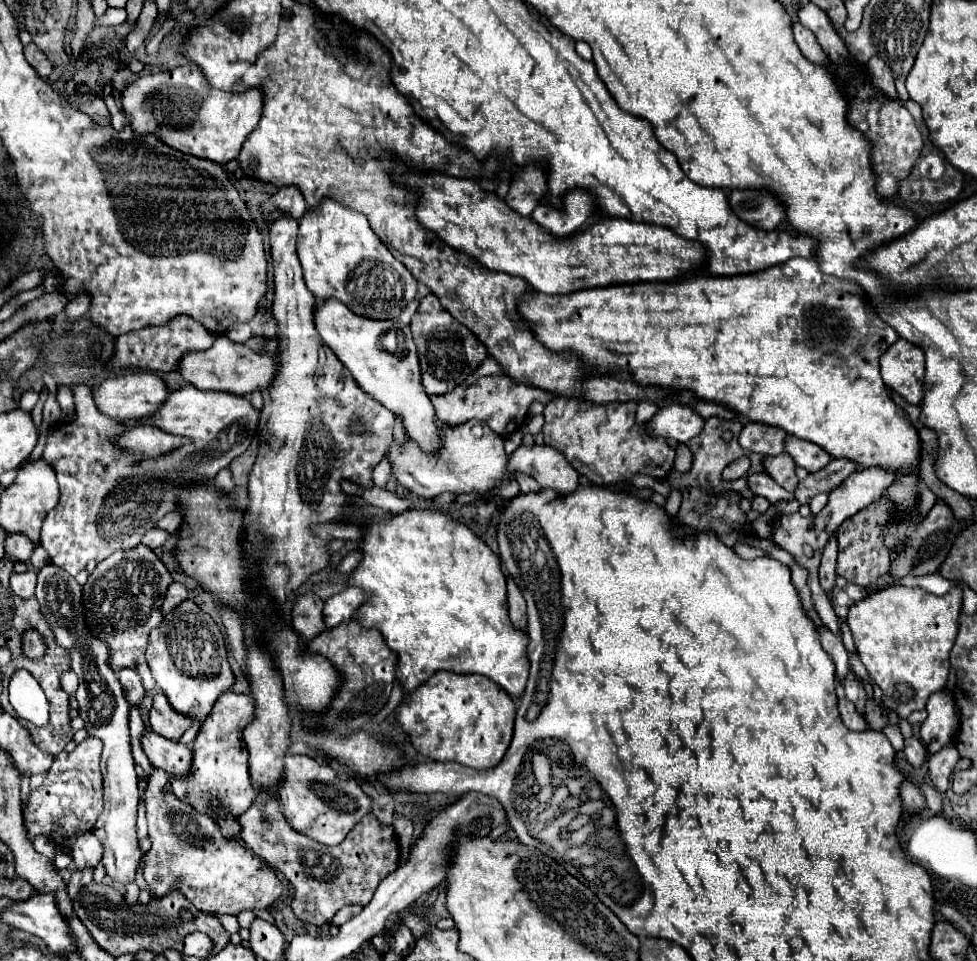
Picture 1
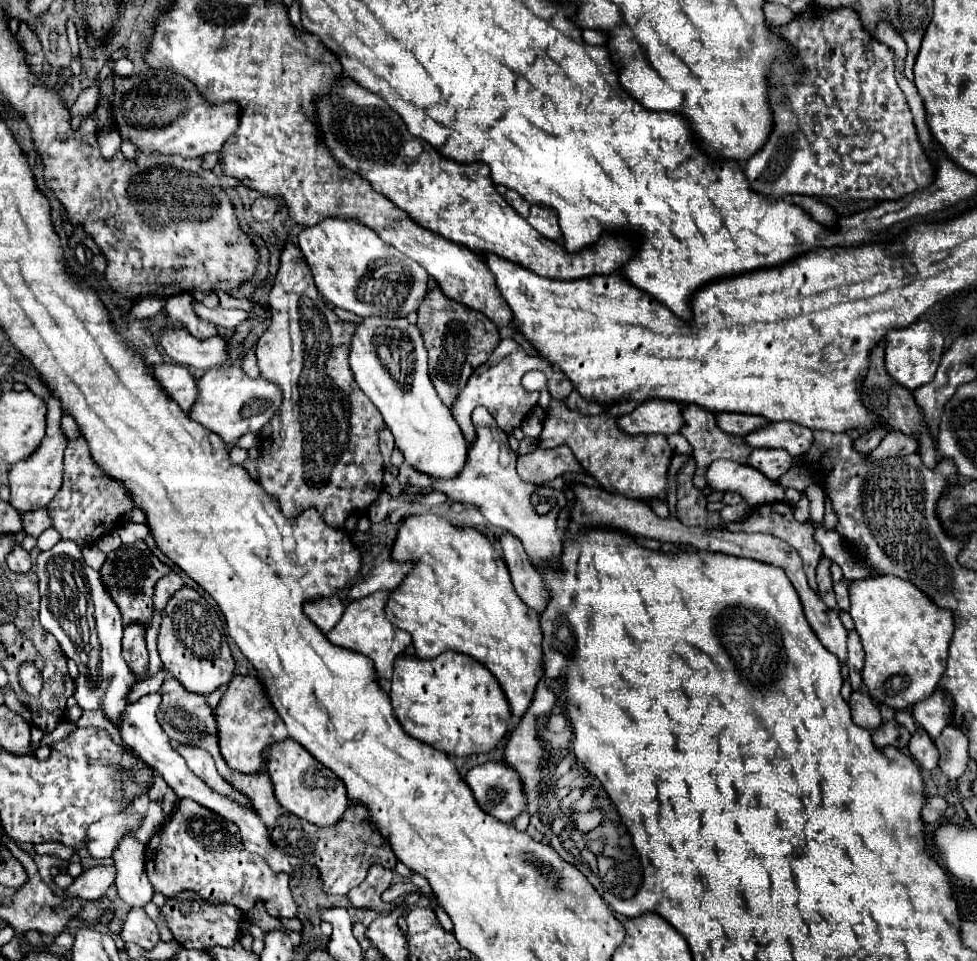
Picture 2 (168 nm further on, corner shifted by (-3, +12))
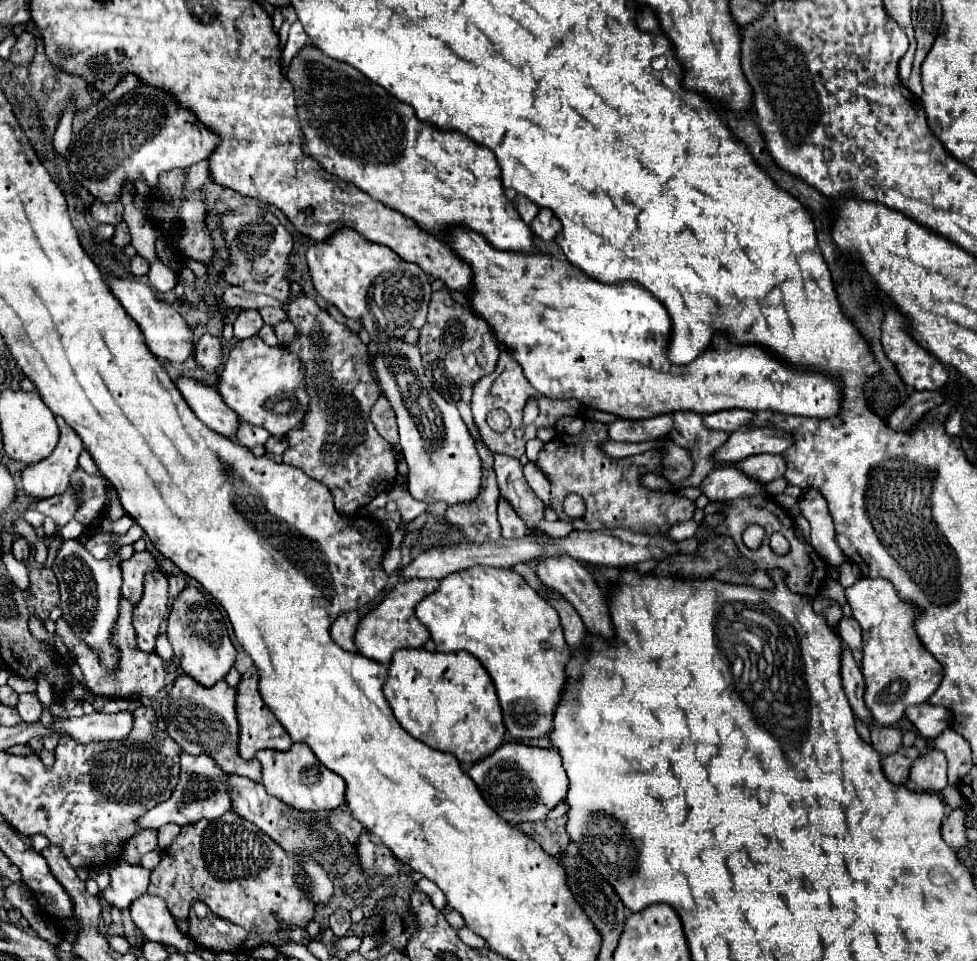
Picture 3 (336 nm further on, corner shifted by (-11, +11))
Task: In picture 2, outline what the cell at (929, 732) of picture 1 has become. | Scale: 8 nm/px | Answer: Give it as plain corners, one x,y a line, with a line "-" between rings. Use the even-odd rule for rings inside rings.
935,691
925,701
913,705
915,721
929,733
931,739
937,739
941,731
949,725
953,715
953,701
945,691

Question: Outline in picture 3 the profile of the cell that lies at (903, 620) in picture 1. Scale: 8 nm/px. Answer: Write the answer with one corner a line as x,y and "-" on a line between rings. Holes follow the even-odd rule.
859,578
845,590
847,604
853,610
853,618
863,630
863,662
861,674
865,678
865,704
873,718
881,726
895,724
907,706
923,704
941,684
941,664
929,654
913,630
913,610
901,606
897,592
883,578
-
869,674
881,674
883,678
869,678
-
907,694
921,694
921,700
907,700

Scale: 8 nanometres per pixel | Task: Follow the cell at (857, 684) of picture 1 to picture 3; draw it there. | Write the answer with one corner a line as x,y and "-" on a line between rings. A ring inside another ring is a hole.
843,616
841,618
841,622
839,622
839,636
851,648
855,662
861,664
861,658
863,658
863,652
861,652
861,628
851,616

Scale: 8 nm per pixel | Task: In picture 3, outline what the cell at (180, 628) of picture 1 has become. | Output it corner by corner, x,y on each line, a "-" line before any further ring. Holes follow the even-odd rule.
189,584
171,604
167,636
181,670
191,678
197,678
197,682
201,682
203,686
213,686
215,682
225,678
229,668
235,664
235,648
229,640
221,606
201,594
193,584

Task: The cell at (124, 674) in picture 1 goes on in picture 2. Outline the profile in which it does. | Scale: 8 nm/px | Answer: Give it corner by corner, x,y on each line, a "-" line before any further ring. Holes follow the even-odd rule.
129,625
123,633
123,659
133,669
135,675
147,671
147,647
145,647
145,629
141,625

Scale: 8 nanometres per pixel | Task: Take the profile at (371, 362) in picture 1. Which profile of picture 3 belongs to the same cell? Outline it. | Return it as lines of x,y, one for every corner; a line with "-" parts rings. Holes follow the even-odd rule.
395,340
387,344
387,352
381,350
373,362
379,384
397,414
399,444
409,466
409,494
425,504
435,504
439,500
449,506
473,502
481,490
481,458
457,406
449,404
437,390
433,390
425,376
417,346

